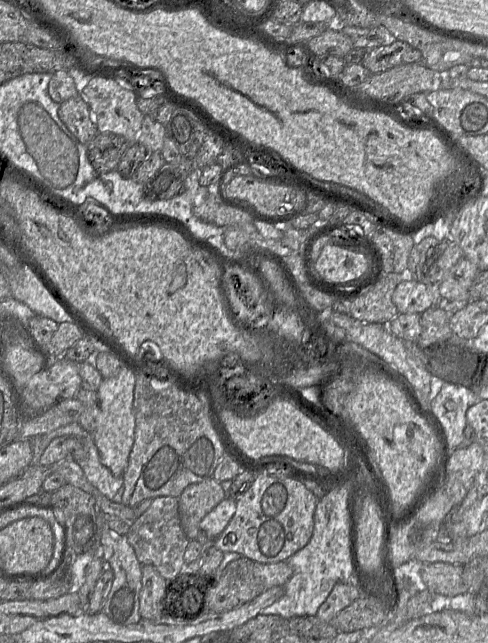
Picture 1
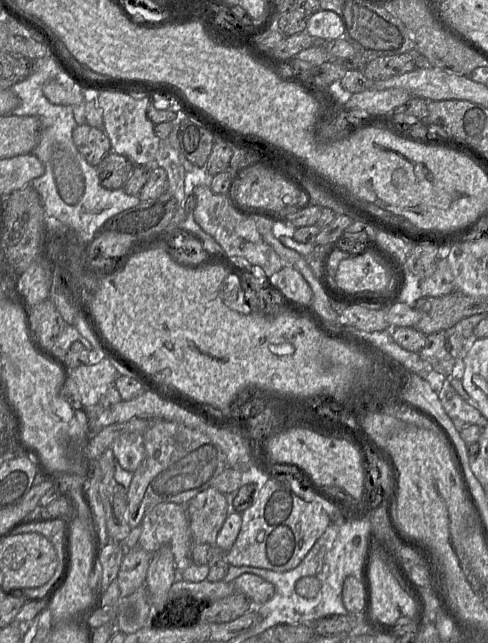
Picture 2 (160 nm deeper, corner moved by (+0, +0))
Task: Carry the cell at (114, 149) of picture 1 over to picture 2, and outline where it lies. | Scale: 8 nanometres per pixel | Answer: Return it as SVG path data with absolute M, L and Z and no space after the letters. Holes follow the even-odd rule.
M109 152L96 166L101 185L109 190L123 188L133 171L134 164L127 157Z

